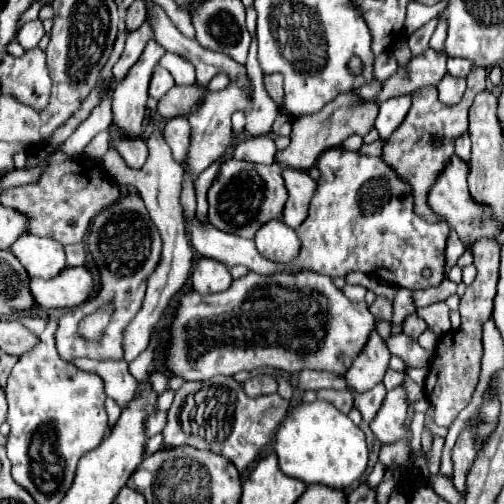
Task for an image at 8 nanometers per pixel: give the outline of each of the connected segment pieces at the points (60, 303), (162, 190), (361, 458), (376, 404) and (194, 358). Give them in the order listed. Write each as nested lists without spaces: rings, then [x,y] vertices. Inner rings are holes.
[[[84,266],[64,268],[52,280],[30,280],[34,302],[42,308],[74,308],[92,294],[92,274]]]
[[[154,126],[154,132],[148,138],[148,160],[146,160],[146,164],[140,170],[128,168],[124,164],[124,160],[120,160],[118,152],[114,148],[110,148],[106,152],[106,156],[100,160],[100,164],[104,164],[102,168],[108,170],[106,174],[112,180],[116,180],[116,184],[120,184],[120,186],[134,186],[140,192],[140,196],[142,196],[142,200],[144,200],[144,204],[146,204],[146,208],[150,212],[150,218],[156,224],[156,228],[158,228],[158,232],[160,232],[160,236],[164,240],[162,260],[158,264],[158,268],[154,270],[154,274],[148,278],[148,290],[146,290],[144,304],[140,306],[140,312],[132,318],[132,324],[128,324],[128,328],[124,328],[124,360],[132,362],[144,350],[130,364],[130,372],[136,376],[138,382],[142,382],[148,376],[150,364],[152,364],[152,360],[156,356],[156,350],[158,350],[158,344],[160,344],[160,334],[152,336],[152,330],[160,322],[160,318],[162,318],[164,310],[168,308],[172,296],[188,282],[188,276],[190,276],[190,270],[192,270],[192,246],[190,246],[190,242],[186,238],[186,232],[184,232],[182,208],[184,208],[186,216],[194,216],[194,212],[196,212],[194,184],[188,178],[188,174],[184,178],[182,164],[174,160],[168,144],[162,138],[162,130],[156,128],[156,126]],[[182,178],[184,178],[184,184],[182,184]],[[180,192],[182,192],[182,204],[180,204]],[[150,336],[152,336],[152,340],[150,340]]]
[[[316,400],[312,404],[298,404],[284,418],[276,432],[274,452],[278,456],[280,470],[298,478],[304,484],[324,484],[334,490],[348,490],[368,466],[368,446],[364,432],[348,420],[332,402]]]
[[[378,384],[376,388],[372,388],[370,392],[364,394],[354,394],[354,406],[360,410],[364,422],[368,424],[372,420],[372,416],[376,416],[376,412],[380,410],[380,404],[384,402],[386,396],[386,388],[384,384]]]
[[[248,272],[246,276],[238,278],[232,282],[232,286],[226,290],[226,292],[220,292],[220,294],[208,294],[208,296],[202,296],[194,290],[186,292],[180,300],[180,308],[178,308],[178,316],[176,320],[172,322],[172,344],[170,344],[170,350],[168,350],[168,370],[174,374],[174,376],[180,376],[184,380],[194,380],[194,382],[200,382],[200,380],[208,380],[216,374],[224,374],[224,376],[234,376],[242,370],[254,370],[254,368],[276,368],[276,370],[282,370],[282,372],[288,372],[288,374],[294,374],[294,372],[302,372],[302,370],[326,370],[326,372],[332,372],[336,374],[338,378],[344,378],[348,368],[352,366],[352,360],[364,350],[364,344],[368,344],[368,336],[370,332],[376,328],[376,320],[374,316],[368,312],[368,306],[366,302],[360,302],[360,304],[352,304],[336,286],[334,282],[330,280],[330,276],[324,276],[324,274],[312,274],[312,272],[298,272],[298,274],[272,274],[272,276],[264,276],[264,274],[256,274],[256,272]]]

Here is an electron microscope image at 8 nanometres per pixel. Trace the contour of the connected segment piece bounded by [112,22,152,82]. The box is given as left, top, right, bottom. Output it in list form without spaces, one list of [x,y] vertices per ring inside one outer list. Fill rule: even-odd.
[[[144,22],[136,32],[130,32],[130,34],[128,34],[128,38],[126,38],[126,48],[124,48],[120,60],[116,62],[116,66],[112,68],[112,74],[114,74],[114,80],[116,80],[116,82],[120,82],[120,80],[126,76],[126,72],[136,64],[136,60],[140,58],[146,42],[148,42],[150,38],[152,38],[152,30],[150,30],[148,22]]]

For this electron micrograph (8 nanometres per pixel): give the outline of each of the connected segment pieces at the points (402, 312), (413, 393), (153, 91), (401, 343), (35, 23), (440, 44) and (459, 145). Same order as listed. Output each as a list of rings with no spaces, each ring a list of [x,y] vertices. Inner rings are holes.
[[[398,288],[398,294],[394,298],[394,318],[392,318],[392,324],[402,324],[402,320],[416,312],[414,304],[412,304],[412,298],[410,298],[410,290],[406,288]]]
[[[408,376],[404,378],[404,386],[406,386],[406,392],[408,392],[408,406],[410,406],[414,400],[418,400],[418,398],[424,396],[422,388],[420,388],[416,382],[412,382]]]
[[[156,66],[154,74],[152,74],[152,80],[150,80],[150,90],[148,90],[150,96],[156,98],[156,100],[160,100],[172,86],[174,86],[172,74],[170,74],[166,68]]]
[[[404,334],[390,336],[388,350],[394,356],[402,358],[408,368],[428,368],[430,358],[432,358],[432,354],[428,350],[424,350],[416,340],[412,340],[412,338],[404,336]]]
[[[30,20],[26,22],[20,32],[18,32],[18,42],[30,50],[30,48],[36,48],[36,44],[40,42],[40,38],[44,36],[44,26],[42,26],[42,20]]]
[[[439,18],[438,26],[429,42],[429,46],[438,50],[438,52],[445,52],[444,42],[447,37],[447,23],[445,18]]]
[[[462,134],[456,140],[456,156],[468,164],[468,160],[470,160],[470,138],[468,138],[468,134]]]

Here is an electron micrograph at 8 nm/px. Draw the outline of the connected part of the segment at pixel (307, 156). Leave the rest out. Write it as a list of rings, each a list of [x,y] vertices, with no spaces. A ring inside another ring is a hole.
[[[340,94],[336,100],[326,104],[320,112],[316,112],[312,116],[300,116],[300,118],[294,120],[292,134],[290,134],[290,146],[282,152],[276,152],[276,162],[284,164],[284,166],[290,166],[290,168],[308,170],[316,164],[318,156],[324,150],[340,146],[344,138],[348,138],[352,134],[366,136],[368,130],[372,130],[372,126],[374,126],[376,112],[378,112],[376,102],[364,100],[358,94]]]

